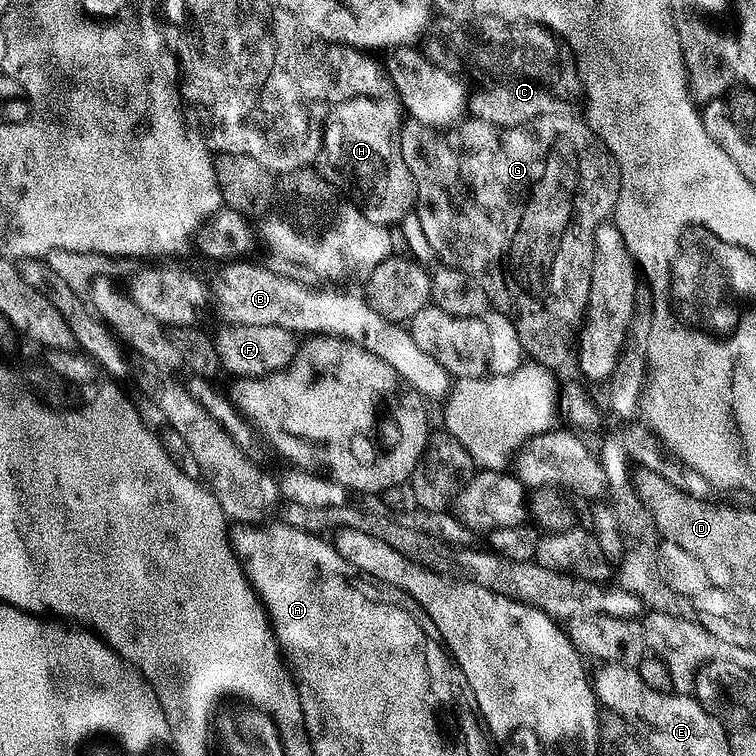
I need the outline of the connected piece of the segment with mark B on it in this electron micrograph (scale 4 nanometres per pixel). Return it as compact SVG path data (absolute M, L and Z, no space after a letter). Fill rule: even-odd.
M228 262L216 277L210 280L210 300L216 303L216 312L221 321L242 326L284 327L295 334L325 334L341 336L382 358L400 375L407 387L420 393L425 401L443 401L453 387L453 377L418 342L403 323L382 318L363 295L351 296L348 290L314 292L292 280L286 280L276 272L260 264Z

